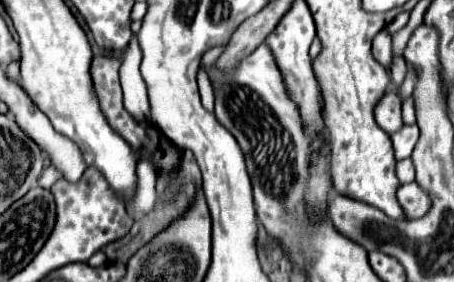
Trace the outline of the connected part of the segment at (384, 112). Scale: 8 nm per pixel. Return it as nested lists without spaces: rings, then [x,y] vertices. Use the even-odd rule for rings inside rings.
[[[386,90],[380,102],[374,106],[374,120],[386,132],[392,134],[402,128],[402,114],[400,114],[402,98],[394,90]]]

